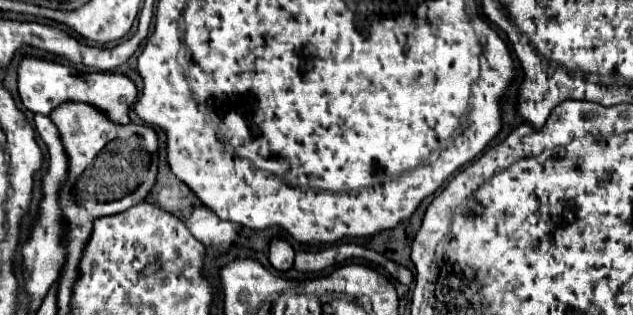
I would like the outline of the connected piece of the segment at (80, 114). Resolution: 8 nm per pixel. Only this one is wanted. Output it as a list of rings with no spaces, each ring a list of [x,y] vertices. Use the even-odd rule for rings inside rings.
[[[88,104],[58,106],[50,120],[58,128],[62,146],[68,156],[68,178],[58,190],[58,206],[66,222],[64,244],[68,254],[78,254],[88,242],[92,218],[124,212],[146,200],[156,180],[154,156],[158,152],[158,136],[150,126],[112,126],[98,110]]]

